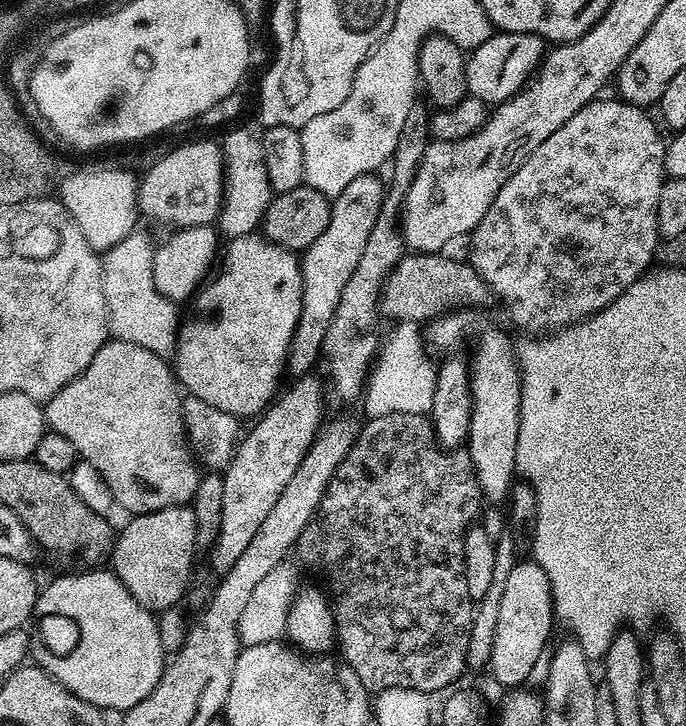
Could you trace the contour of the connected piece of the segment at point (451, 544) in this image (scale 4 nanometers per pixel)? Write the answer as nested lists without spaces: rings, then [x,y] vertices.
[[[395,412],[385,416],[374,416],[367,421],[369,424],[359,429],[352,449],[338,466],[336,473],[330,478],[326,490],[322,494],[320,504],[308,525],[302,530],[298,541],[298,553],[304,564],[312,568],[321,568],[329,580],[327,595],[332,605],[332,617],[336,619],[336,644],[339,655],[345,664],[349,664],[358,674],[362,686],[373,693],[383,688],[409,688],[435,694],[451,689],[463,672],[468,662],[470,646],[470,630],[474,615],[474,602],[470,598],[470,590],[466,590],[464,581],[464,535],[477,523],[482,512],[482,493],[476,472],[472,468],[472,460],[464,450],[445,450],[436,442],[436,432],[432,421],[424,414]]]

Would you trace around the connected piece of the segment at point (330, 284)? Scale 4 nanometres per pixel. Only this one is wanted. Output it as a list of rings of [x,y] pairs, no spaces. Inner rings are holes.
[[[369,174],[354,178],[354,182],[350,182],[342,194],[335,196],[326,230],[322,230],[319,238],[314,238],[309,248],[303,249],[300,261],[302,314],[298,314],[298,326],[290,342],[286,365],[287,371],[293,372],[293,377],[299,378],[317,365],[326,330],[330,330],[330,322],[334,322],[334,310],[338,310],[338,302],[342,299],[342,290],[346,282],[350,282],[350,274],[358,270],[358,262],[370,238],[370,230],[374,230],[374,222],[378,222],[378,210],[382,210],[384,201],[386,184],[378,177]]]

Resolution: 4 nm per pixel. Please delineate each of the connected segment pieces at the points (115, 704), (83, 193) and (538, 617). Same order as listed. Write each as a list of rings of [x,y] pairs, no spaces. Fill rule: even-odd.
[[[99,569],[84,570],[82,574],[70,574],[54,579],[45,589],[44,587],[37,593],[36,598],[36,612],[40,616],[58,616],[66,620],[74,622],[78,630],[78,638],[76,634],[75,642],[62,659],[58,659],[56,665],[56,673],[52,675],[60,684],[66,686],[71,693],[76,697],[82,698],[83,701],[90,702],[95,708],[101,710],[109,710],[108,708],[120,708],[119,710],[127,710],[138,706],[138,702],[142,702],[142,698],[146,698],[154,690],[154,686],[158,686],[158,682],[164,673],[164,666],[166,663],[166,655],[162,648],[161,639],[159,637],[157,617],[148,609],[140,605],[135,598],[130,594],[130,590],[126,590],[126,586],[122,586],[120,579],[116,577],[115,572],[105,570],[105,572],[98,572]]]
[[[92,168],[89,172],[72,172],[64,181],[59,181],[59,203],[76,218],[78,230],[82,230],[82,238],[91,248],[107,250],[122,242],[134,232],[138,221],[138,176],[127,172],[124,168]]]
[[[524,558],[517,562],[507,579],[506,590],[502,590],[502,607],[498,610],[498,630],[494,630],[494,650],[490,650],[490,662],[488,668],[492,676],[500,684],[505,684],[505,689],[515,690],[527,685],[540,655],[549,647],[548,635],[554,625],[554,605],[552,603],[552,587],[546,570],[537,564],[535,559]]]

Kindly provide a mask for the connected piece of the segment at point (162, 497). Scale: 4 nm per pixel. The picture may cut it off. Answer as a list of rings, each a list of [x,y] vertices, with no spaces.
[[[109,338],[98,350],[98,354],[94,354],[90,366],[86,366],[86,370],[82,370],[82,374],[78,374],[78,378],[74,378],[74,382],[62,386],[62,390],[58,390],[58,394],[51,396],[43,405],[43,410],[47,427],[51,431],[62,434],[62,438],[71,442],[81,461],[88,460],[89,466],[104,479],[109,494],[128,511],[128,514],[139,514],[141,512],[157,512],[163,508],[173,508],[179,504],[187,505],[198,490],[198,482],[202,472],[191,447],[189,447],[188,437],[184,434],[184,415],[180,413],[181,403],[182,392],[178,387],[176,373],[170,367],[167,359],[159,357],[158,354],[152,353],[145,346],[136,345],[134,342]]]

